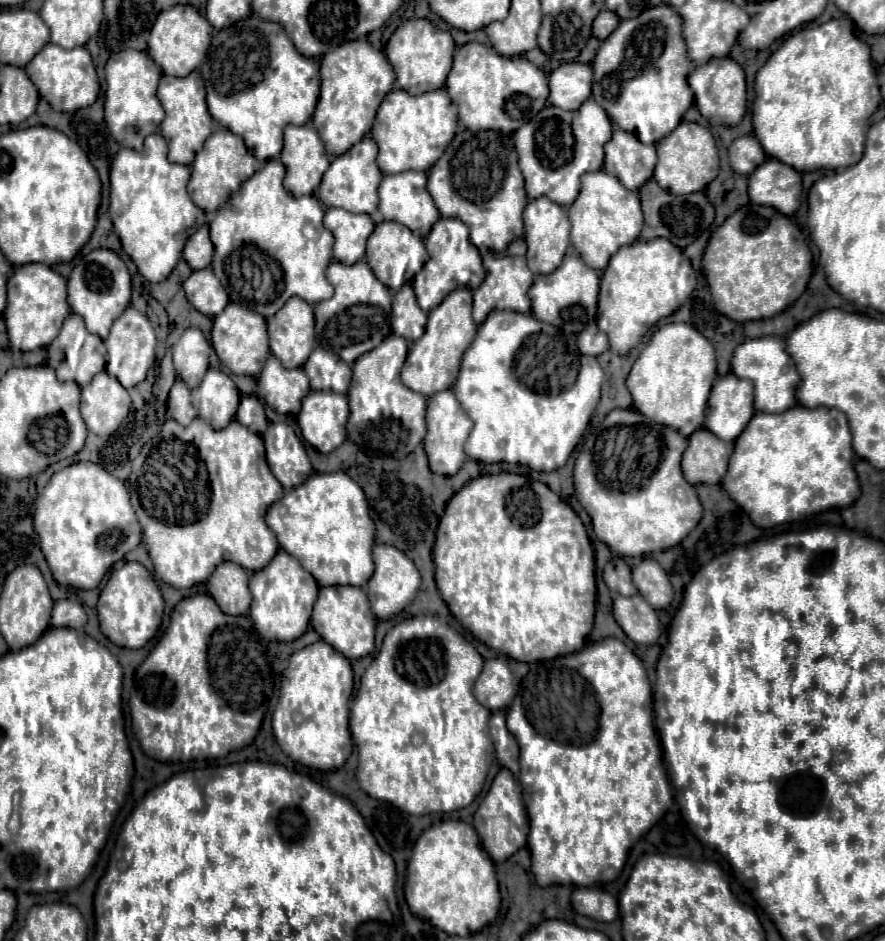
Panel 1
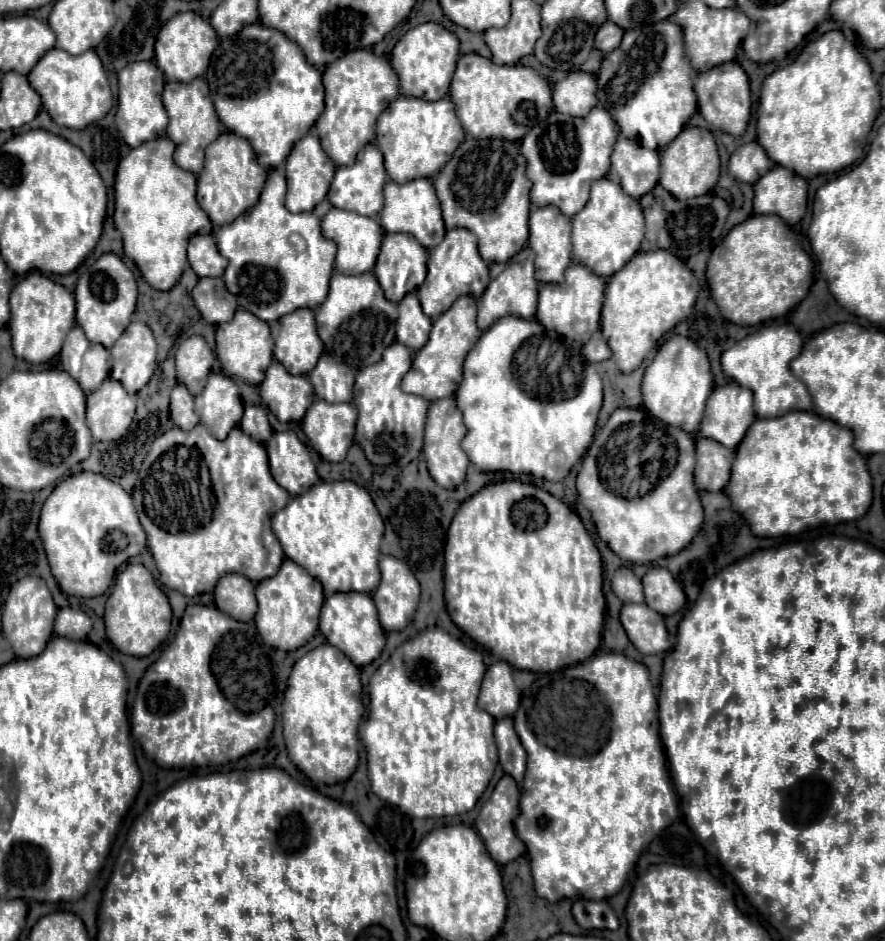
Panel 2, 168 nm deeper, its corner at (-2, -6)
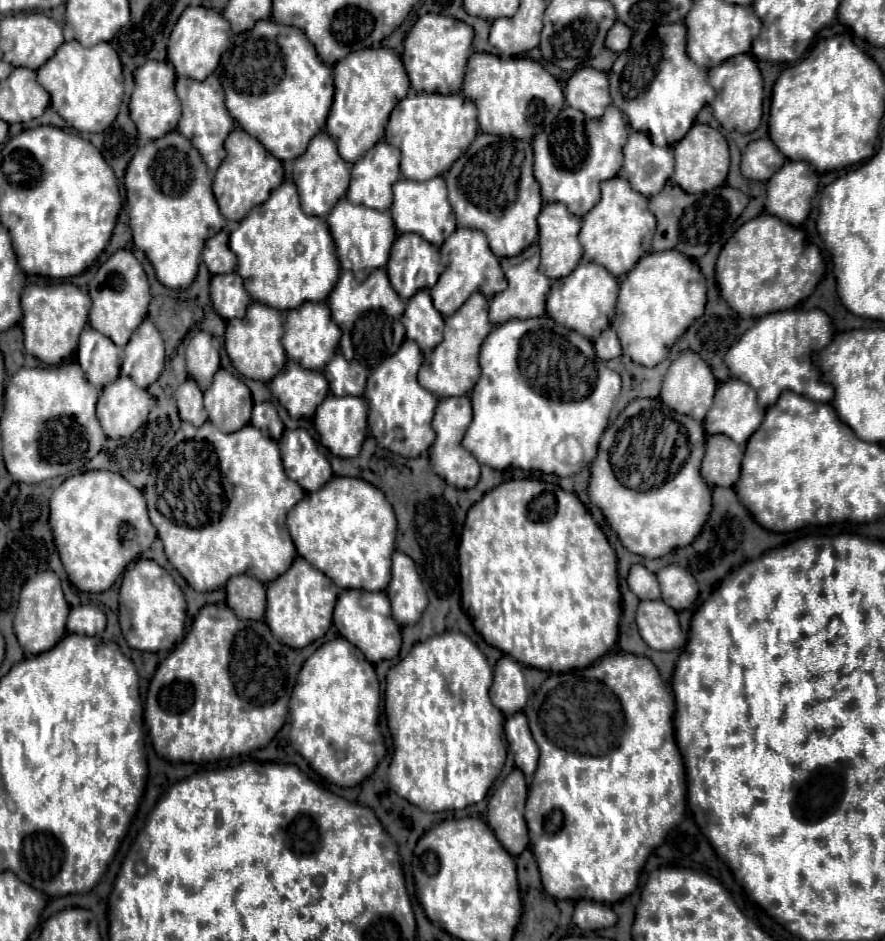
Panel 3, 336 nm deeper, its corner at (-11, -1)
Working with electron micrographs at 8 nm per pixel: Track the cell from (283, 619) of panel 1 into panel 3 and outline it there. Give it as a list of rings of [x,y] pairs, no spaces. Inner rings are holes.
[[[297,557],[283,575],[267,583],[265,621],[271,633],[275,633],[275,639],[279,639],[281,643],[293,649],[307,647],[315,639],[323,637],[331,627],[337,593],[339,593],[337,585],[327,575],[319,573],[319,569],[315,569],[303,557]]]

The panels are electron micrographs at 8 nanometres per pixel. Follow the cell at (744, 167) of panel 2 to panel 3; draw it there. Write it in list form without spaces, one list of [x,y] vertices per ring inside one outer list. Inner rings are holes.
[[[765,137],[751,141],[743,151],[741,173],[747,179],[767,181],[783,163],[785,163],[785,155],[779,153],[779,149],[775,149],[771,139]]]

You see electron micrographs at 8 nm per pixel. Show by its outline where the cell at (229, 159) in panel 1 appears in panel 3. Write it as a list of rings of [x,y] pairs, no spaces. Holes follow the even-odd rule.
[[[233,129],[223,147],[227,151],[227,157],[215,173],[213,195],[223,217],[227,217],[229,221],[241,221],[253,209],[253,205],[265,203],[271,191],[281,185],[283,165],[277,157],[271,157],[271,153],[267,153],[267,149],[263,149],[263,145],[255,141],[255,137],[243,133],[243,129]]]

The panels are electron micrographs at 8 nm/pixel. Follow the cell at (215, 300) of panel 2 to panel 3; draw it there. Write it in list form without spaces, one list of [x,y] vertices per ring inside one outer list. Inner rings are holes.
[[[227,273],[227,275],[213,275],[211,301],[217,315],[229,321],[243,317],[247,305],[251,303],[251,297],[243,289],[243,279],[237,273]]]

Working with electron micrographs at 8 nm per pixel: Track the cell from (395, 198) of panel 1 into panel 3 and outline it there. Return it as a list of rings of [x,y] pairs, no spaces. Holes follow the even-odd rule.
[[[433,177],[429,181],[411,181],[399,179],[393,189],[391,215],[397,227],[397,233],[419,233],[423,239],[441,247],[443,241],[455,231],[455,213],[447,199],[447,187],[443,177]]]

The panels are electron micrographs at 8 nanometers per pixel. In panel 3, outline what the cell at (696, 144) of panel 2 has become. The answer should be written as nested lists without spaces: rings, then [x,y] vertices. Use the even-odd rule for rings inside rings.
[[[695,123],[689,129],[689,133],[673,147],[673,153],[675,153],[675,173],[671,181],[677,183],[683,191],[703,193],[725,185],[727,171],[729,171],[729,149],[725,137],[717,129]]]

